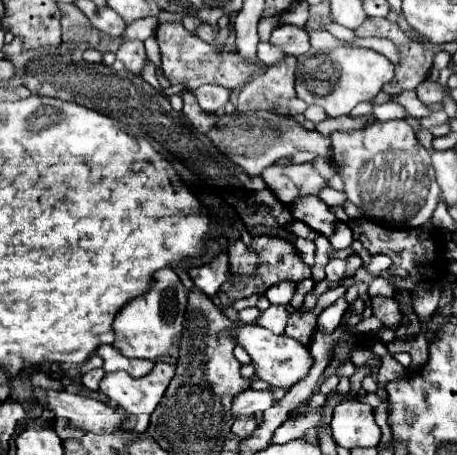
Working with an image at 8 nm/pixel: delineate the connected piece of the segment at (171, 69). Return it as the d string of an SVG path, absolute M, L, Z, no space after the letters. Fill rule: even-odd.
M160 22L156 28L156 40L162 54L162 70L168 78L170 86L184 84L186 90L196 90L204 84L220 84L230 90L242 88L252 80L252 76L260 70L258 64L244 60L238 52L232 52L224 48L222 52L216 52L210 44L200 40L198 36L182 30L182 22Z

